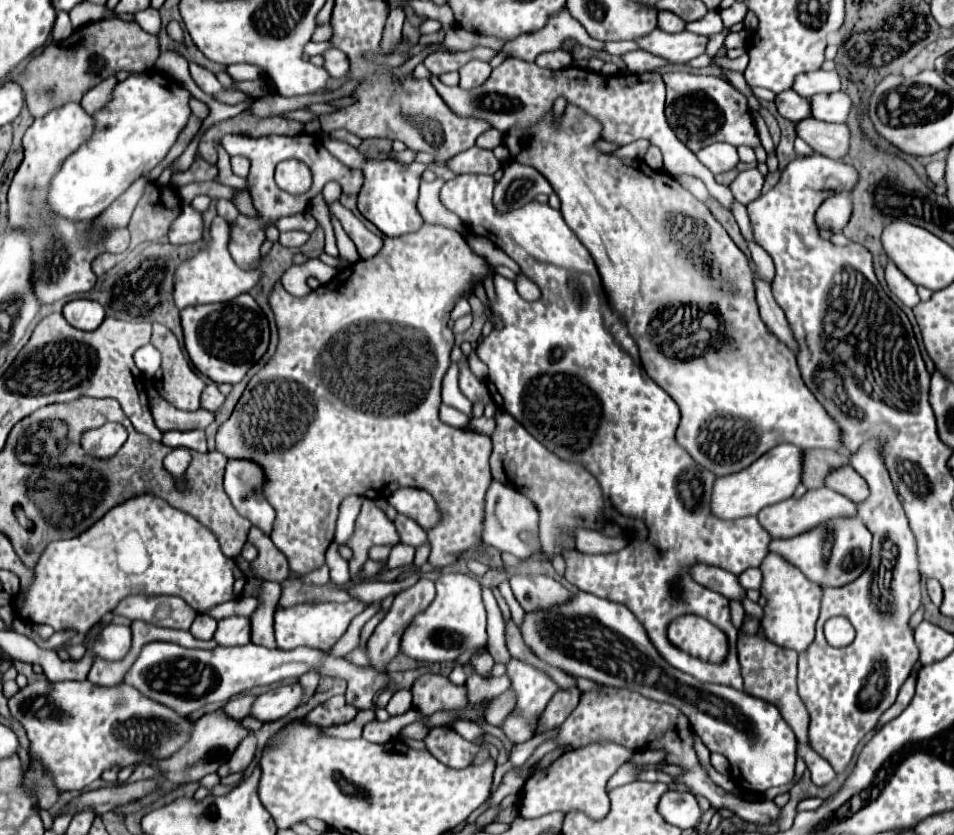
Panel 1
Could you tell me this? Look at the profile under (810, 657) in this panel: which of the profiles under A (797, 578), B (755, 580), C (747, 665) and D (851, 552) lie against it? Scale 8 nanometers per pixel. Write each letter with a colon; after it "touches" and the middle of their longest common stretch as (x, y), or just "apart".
A: touches (815, 623)
B: apart
C: touches (802, 700)
D: touches (869, 559)

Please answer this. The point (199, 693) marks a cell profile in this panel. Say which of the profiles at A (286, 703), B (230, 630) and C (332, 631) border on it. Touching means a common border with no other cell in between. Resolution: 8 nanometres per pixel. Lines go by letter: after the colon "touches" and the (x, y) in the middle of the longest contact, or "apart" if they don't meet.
A: touches (281, 682)
B: touches (232, 645)
C: touches (301, 645)

